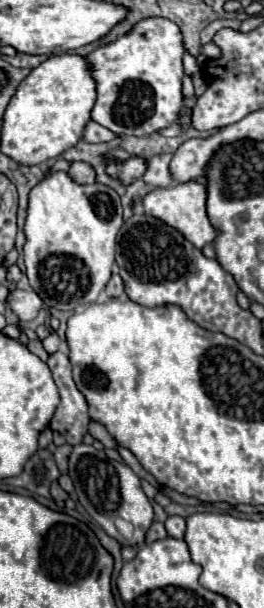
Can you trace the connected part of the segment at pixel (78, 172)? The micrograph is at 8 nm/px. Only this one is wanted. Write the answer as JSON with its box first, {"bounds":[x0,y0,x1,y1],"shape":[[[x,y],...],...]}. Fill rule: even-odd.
{"bounds":[69,161,95,183],"shape":[[[85,161],[73,163],[69,173],[73,175],[73,179],[77,183],[95,183],[95,169],[89,163],[85,163]]]}

